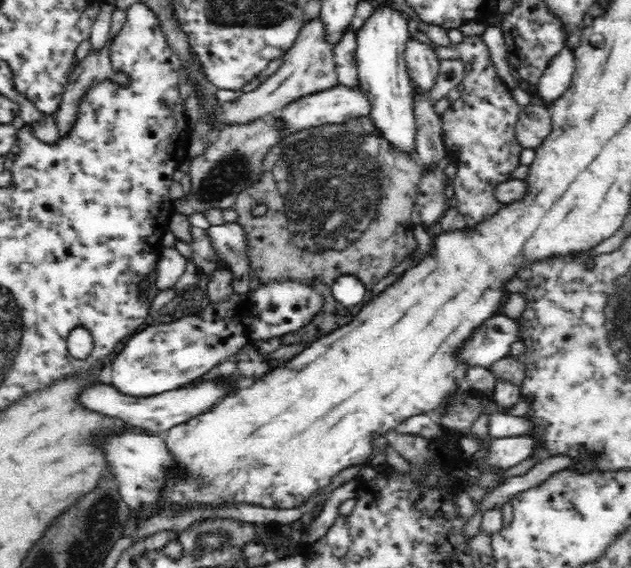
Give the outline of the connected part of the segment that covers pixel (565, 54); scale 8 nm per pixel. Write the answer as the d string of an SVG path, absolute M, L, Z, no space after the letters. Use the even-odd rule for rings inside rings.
M564 47L536 83L537 93L545 106L555 103L567 91L572 83L575 68L574 54Z

